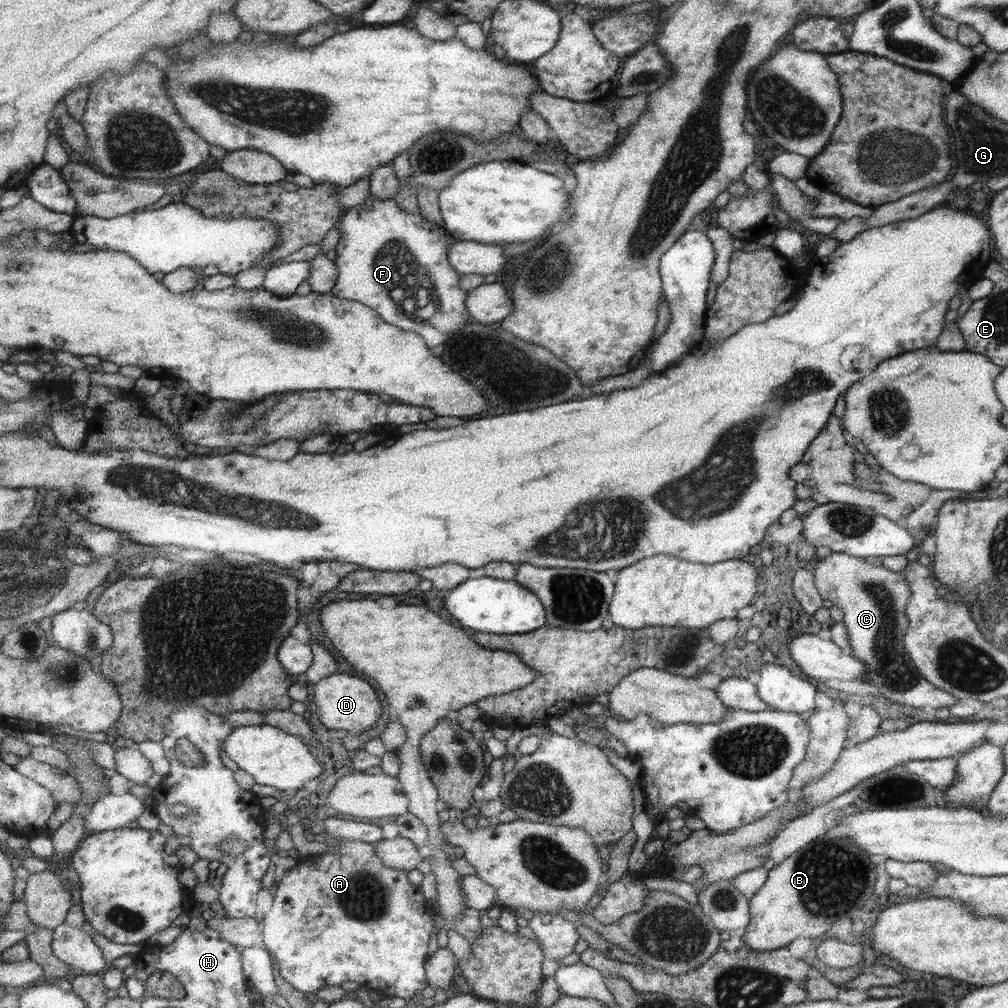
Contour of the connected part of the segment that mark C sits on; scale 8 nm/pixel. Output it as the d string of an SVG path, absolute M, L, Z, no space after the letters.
M831 553L818 559L813 570L814 585L822 600L829 600L841 609L846 628L850 654L863 663L864 680L877 688L879 698L899 706L919 709L923 706L943 708L957 703L954 696L929 684L910 659L904 648L904 635L909 621L905 618L905 607L910 600L910 588L901 571L885 569L878 560L857 558L842 553Z

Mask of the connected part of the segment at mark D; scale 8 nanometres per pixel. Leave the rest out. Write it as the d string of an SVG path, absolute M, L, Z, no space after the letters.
M333 674L312 686L314 699L318 711L319 720L328 730L346 730L348 734L359 734L364 730L371 730L383 712L381 700L375 694L373 686L357 676L347 674Z

